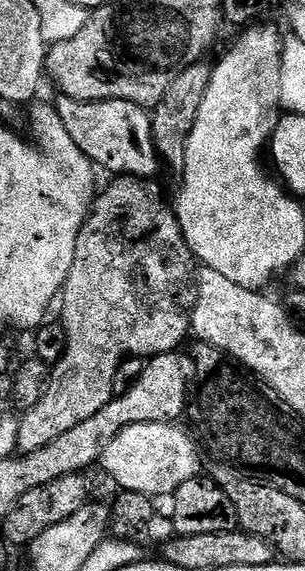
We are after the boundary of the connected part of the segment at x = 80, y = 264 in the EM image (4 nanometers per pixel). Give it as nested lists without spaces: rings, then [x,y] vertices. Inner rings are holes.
[[[121,175],[113,181],[101,194],[92,198],[89,206],[89,216],[85,218],[83,227],[77,236],[75,243],[75,255],[71,263],[71,271],[65,280],[65,287],[59,294],[59,306],[61,305],[61,318],[59,324],[65,333],[65,353],[52,366],[53,369],[47,373],[47,380],[43,385],[43,392],[38,396],[37,400],[20,414],[17,421],[17,449],[21,453],[30,453],[31,451],[39,451],[39,447],[47,447],[47,443],[51,443],[51,439],[59,439],[59,435],[63,435],[63,431],[71,431],[71,427],[76,427],[78,423],[83,423],[83,419],[91,419],[91,415],[95,415],[95,411],[103,411],[103,407],[115,396],[113,390],[113,376],[117,373],[117,364],[124,357],[141,357],[140,359],[148,359],[157,356],[158,353],[172,353],[178,347],[177,344],[191,333],[191,309],[190,309],[190,293],[191,286],[195,281],[195,258],[193,252],[189,250],[189,245],[185,241],[181,228],[177,223],[176,212],[172,208],[169,209],[165,205],[161,205],[161,201],[157,197],[153,197],[153,193],[144,185],[143,182],[137,181],[136,176]]]

